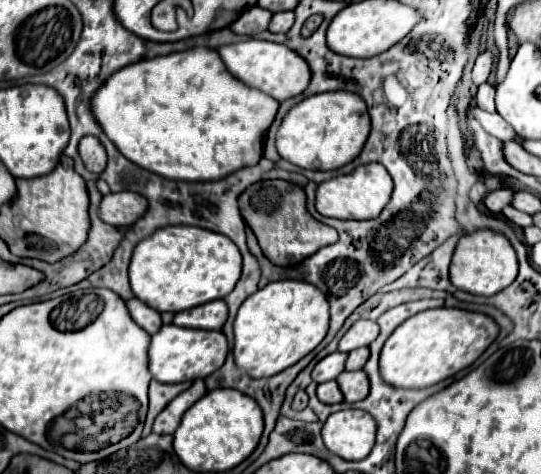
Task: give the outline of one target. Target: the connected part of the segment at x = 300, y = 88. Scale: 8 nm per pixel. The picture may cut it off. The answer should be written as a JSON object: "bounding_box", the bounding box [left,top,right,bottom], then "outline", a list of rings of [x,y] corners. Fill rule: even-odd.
{"bounding_box":[217,39,311,103],"outline":[[[249,39],[249,41],[241,41],[241,43],[233,43],[233,45],[223,45],[217,51],[219,51],[223,63],[227,65],[227,69],[237,79],[241,79],[249,87],[265,91],[267,95],[275,97],[279,103],[289,97],[301,95],[309,85],[311,73],[309,73],[307,61],[299,53],[293,53],[289,47],[285,47],[281,43]]]}

